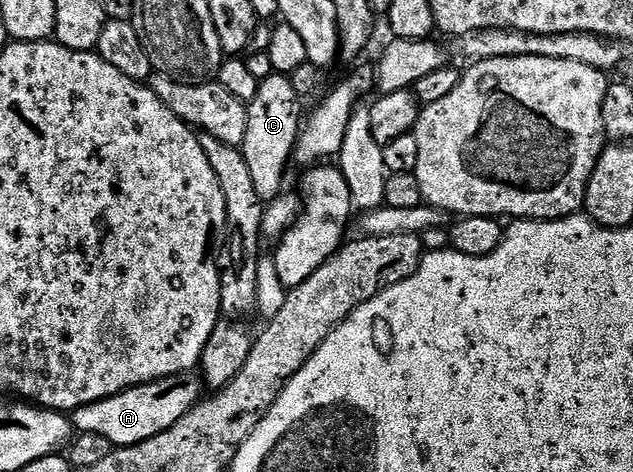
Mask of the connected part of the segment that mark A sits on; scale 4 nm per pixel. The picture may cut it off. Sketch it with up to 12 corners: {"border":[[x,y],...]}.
{"border":[[192,371],[82,405],[70,421],[113,446],[174,427],[201,400]]}

